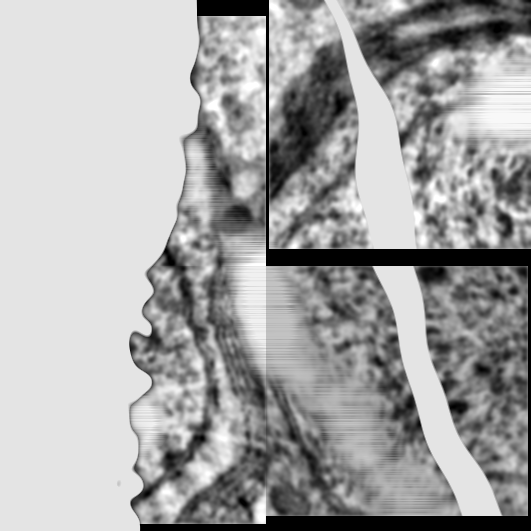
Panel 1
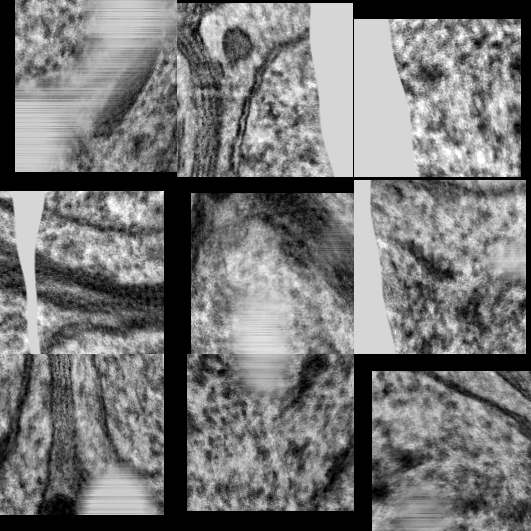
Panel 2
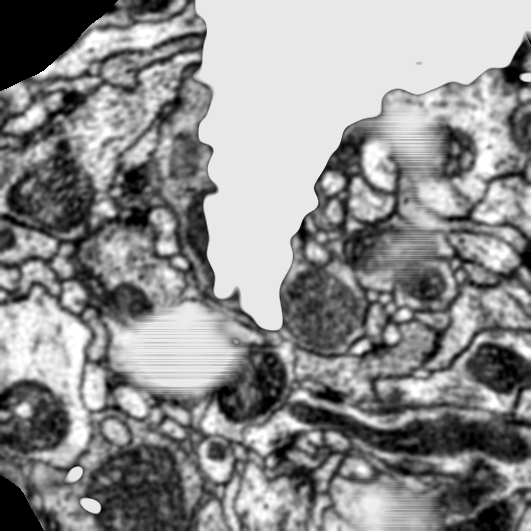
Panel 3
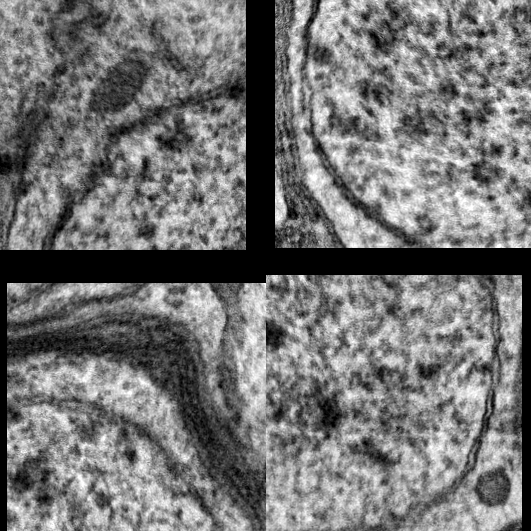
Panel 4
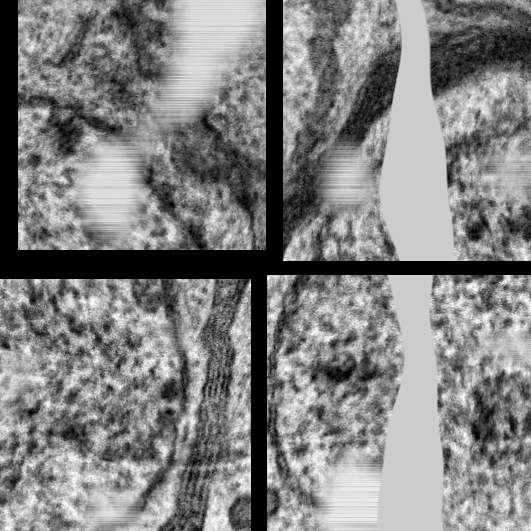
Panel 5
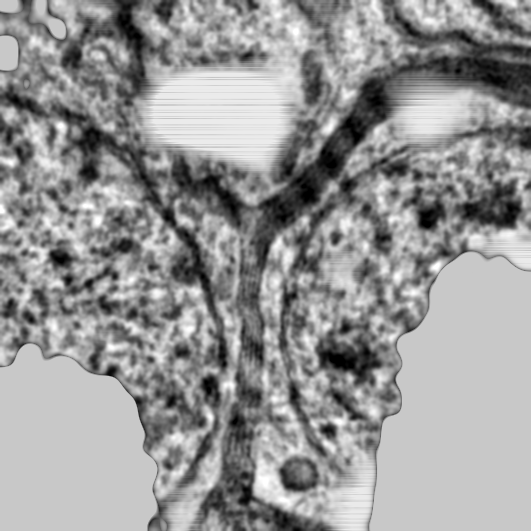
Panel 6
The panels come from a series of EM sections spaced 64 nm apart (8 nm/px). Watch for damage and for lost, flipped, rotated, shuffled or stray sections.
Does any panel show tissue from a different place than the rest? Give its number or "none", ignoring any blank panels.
3

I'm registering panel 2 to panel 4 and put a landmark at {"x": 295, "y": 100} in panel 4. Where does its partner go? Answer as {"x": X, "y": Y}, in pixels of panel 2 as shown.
{"x": 186, "y": 135}

